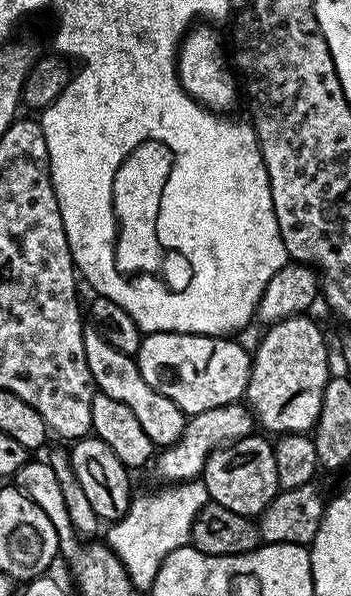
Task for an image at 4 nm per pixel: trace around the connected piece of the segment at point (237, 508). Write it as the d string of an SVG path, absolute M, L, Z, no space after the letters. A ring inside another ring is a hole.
M252 433L235 440L234 443L224 443L211 452L210 457L205 461L201 476L208 500L217 505L225 505L225 509L233 509L233 513L252 517L263 514L263 510L274 501L280 489L272 440L262 437L267 438L262 434Z

